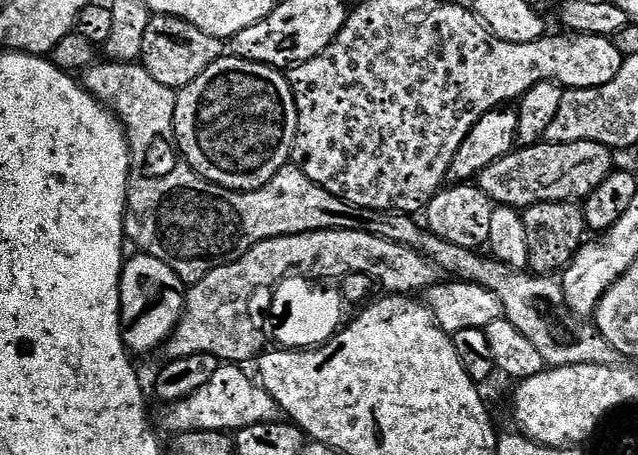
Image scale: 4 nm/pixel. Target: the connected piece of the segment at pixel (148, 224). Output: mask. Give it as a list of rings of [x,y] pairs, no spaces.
[[[96,61],[95,65],[82,71],[81,85],[118,118],[127,136],[127,145],[131,152],[131,171],[127,181],[127,212],[123,215],[123,233],[126,241],[130,245],[132,242],[133,245],[139,246],[135,248],[142,253],[164,262],[175,275],[187,274],[187,278],[197,278],[201,281],[206,274],[213,272],[213,268],[245,256],[245,252],[252,250],[258,242],[280,238],[286,234],[304,234],[314,230],[364,230],[376,234],[378,238],[413,248],[452,279],[476,282],[481,288],[493,292],[493,296],[501,300],[507,321],[537,347],[537,352],[541,352],[548,367],[577,364],[614,366],[620,361],[621,356],[613,348],[613,344],[605,340],[594,321],[579,318],[571,311],[563,291],[563,283],[558,277],[515,270],[512,266],[499,262],[494,256],[482,258],[479,250],[449,244],[420,223],[419,227],[411,219],[414,217],[410,213],[388,213],[386,210],[366,210],[360,206],[351,206],[345,200],[333,196],[325,188],[313,184],[313,180],[309,180],[309,176],[305,176],[305,172],[301,172],[294,164],[282,166],[273,176],[273,180],[269,180],[269,184],[265,184],[259,190],[226,190],[224,186],[218,186],[199,177],[194,168],[184,160],[178,146],[175,145],[178,93],[153,79],[142,64]]]

